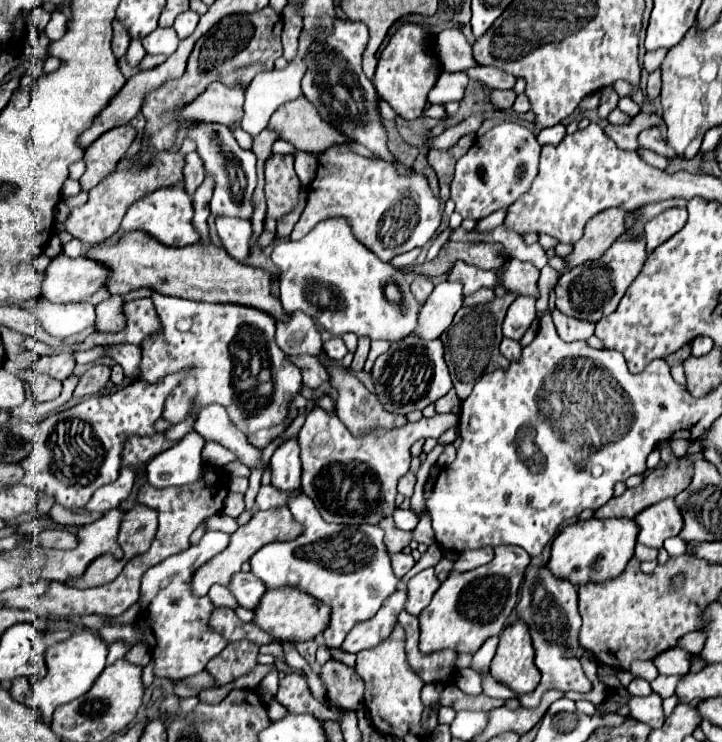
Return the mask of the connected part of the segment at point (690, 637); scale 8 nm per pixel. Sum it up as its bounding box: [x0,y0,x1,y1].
[678,632,704,654]

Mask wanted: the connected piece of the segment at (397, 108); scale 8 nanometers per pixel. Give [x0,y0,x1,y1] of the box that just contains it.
[374,22,442,120]

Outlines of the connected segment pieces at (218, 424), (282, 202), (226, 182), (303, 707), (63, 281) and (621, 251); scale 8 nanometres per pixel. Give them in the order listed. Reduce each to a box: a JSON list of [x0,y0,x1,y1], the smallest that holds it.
[[194,404,270,470],[264,154,302,220],[184,124,256,216],[276,674,340,722],[42,254,110,302],[556,236,646,322]]

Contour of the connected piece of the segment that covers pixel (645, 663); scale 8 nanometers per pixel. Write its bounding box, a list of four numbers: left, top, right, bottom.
[630,660,658,680]

